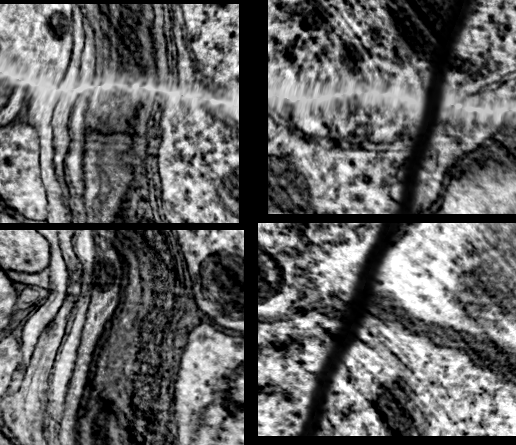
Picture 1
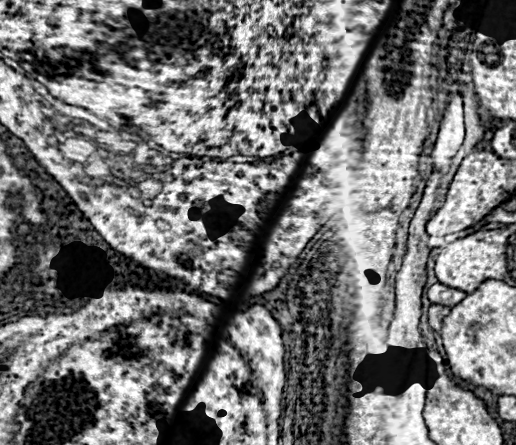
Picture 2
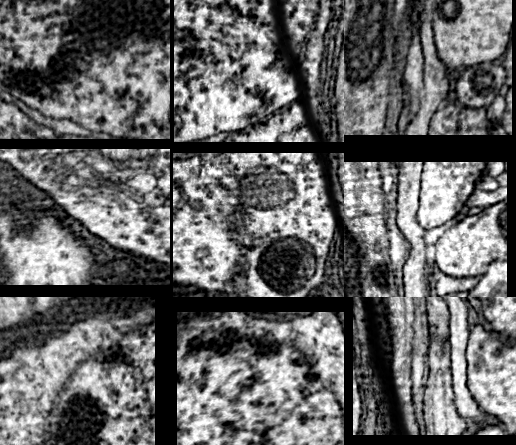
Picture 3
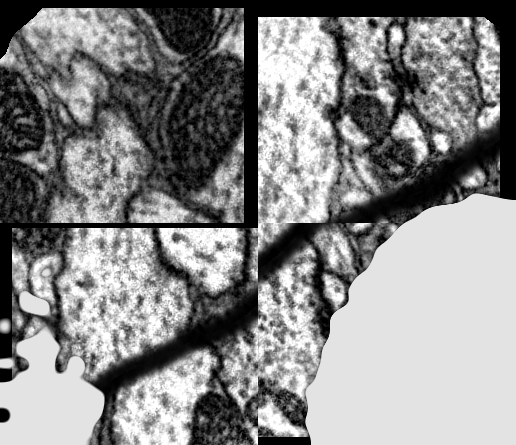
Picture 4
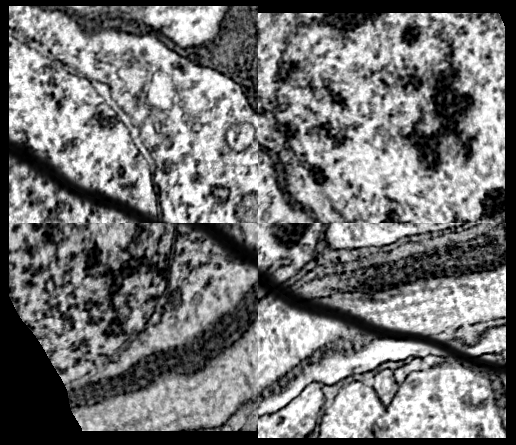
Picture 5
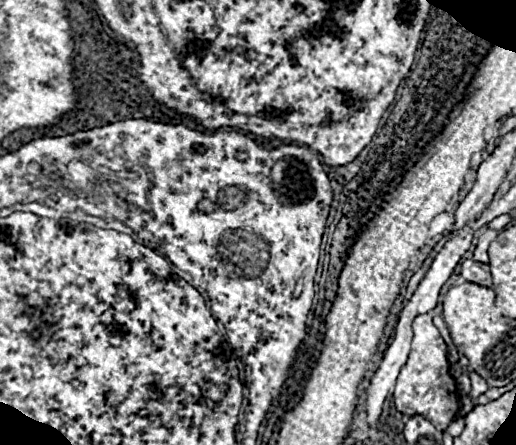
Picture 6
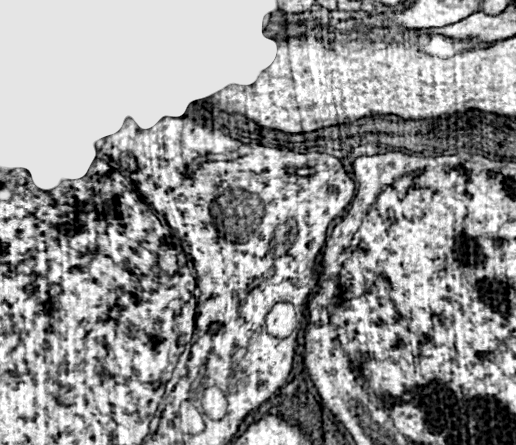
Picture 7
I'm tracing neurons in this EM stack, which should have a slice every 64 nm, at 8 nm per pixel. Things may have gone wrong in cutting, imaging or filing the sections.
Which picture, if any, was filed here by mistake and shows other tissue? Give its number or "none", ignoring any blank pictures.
4

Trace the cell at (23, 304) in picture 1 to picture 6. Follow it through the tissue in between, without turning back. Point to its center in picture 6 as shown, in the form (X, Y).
(481, 254)

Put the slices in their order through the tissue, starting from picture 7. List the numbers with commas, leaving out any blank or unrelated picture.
7, 5, 6, 2, 3, 1

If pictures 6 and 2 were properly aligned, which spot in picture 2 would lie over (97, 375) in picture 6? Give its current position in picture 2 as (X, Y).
(250, 19)

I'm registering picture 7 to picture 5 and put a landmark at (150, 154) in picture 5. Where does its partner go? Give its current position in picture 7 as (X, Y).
(193, 345)

